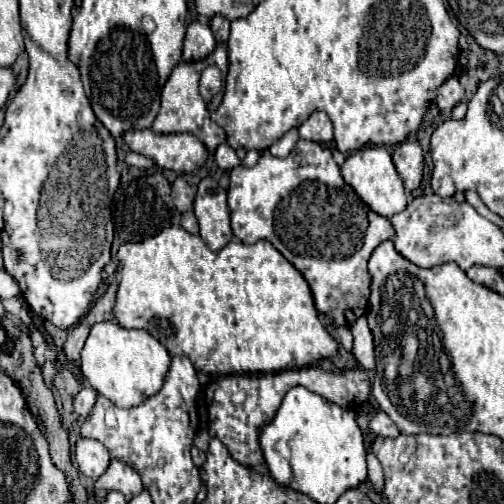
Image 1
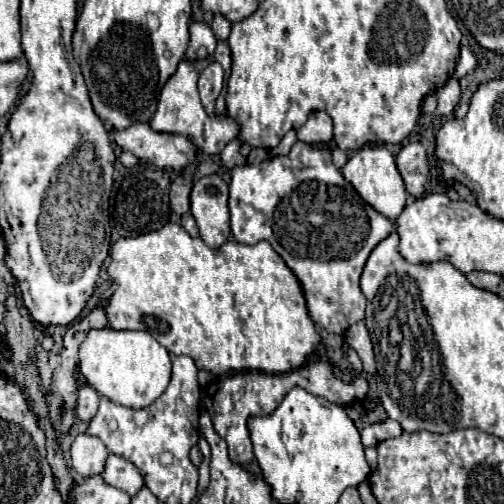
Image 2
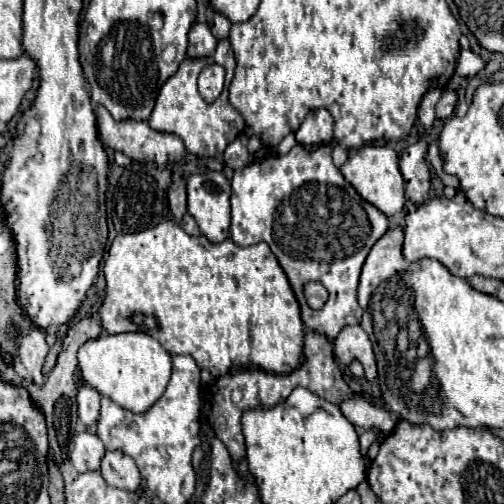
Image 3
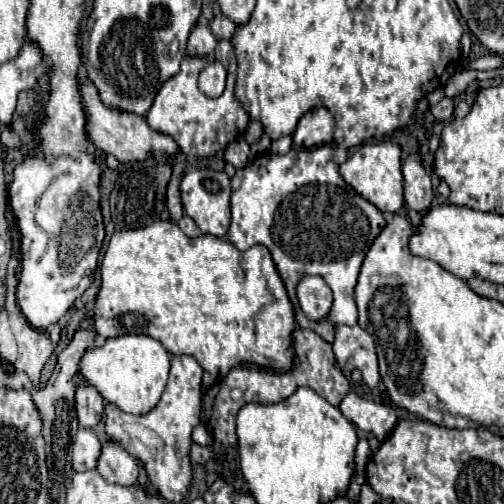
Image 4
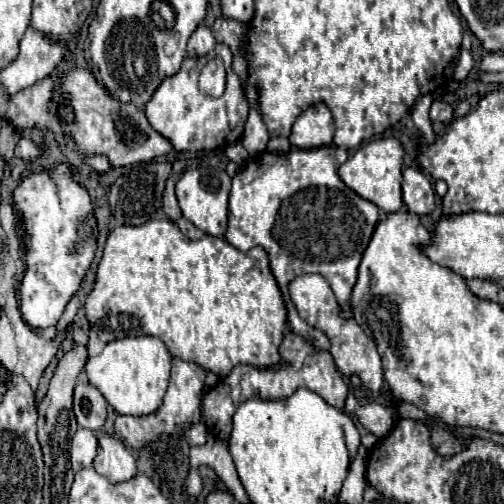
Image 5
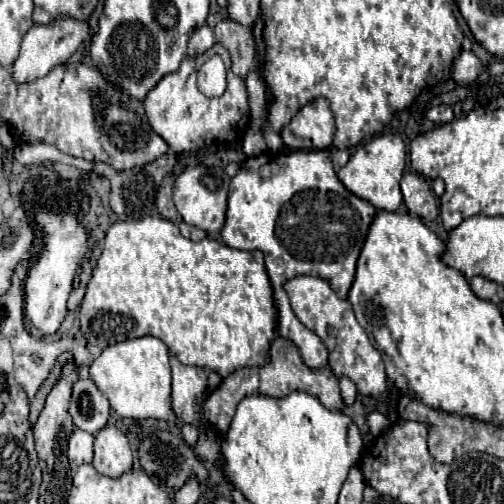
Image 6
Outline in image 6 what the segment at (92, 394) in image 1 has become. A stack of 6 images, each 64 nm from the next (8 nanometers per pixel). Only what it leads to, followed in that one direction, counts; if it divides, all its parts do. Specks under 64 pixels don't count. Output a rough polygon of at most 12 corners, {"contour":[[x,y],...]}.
{"contour":[[88,380],[72,386],[68,414],[76,428],[100,432],[110,402]]}

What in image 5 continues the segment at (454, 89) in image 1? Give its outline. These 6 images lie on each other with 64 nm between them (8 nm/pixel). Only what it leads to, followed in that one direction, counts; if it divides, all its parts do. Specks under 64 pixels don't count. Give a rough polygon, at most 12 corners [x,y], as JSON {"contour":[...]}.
{"contour":[[436,100],[430,108],[432,122],[452,120],[454,110],[448,102]]}

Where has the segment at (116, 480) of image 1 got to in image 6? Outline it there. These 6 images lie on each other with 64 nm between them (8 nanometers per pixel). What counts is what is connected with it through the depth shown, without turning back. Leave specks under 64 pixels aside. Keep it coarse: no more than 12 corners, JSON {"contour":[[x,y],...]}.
{"contour":[[120,424],[102,428],[94,468],[122,476],[132,468],[128,434]]}

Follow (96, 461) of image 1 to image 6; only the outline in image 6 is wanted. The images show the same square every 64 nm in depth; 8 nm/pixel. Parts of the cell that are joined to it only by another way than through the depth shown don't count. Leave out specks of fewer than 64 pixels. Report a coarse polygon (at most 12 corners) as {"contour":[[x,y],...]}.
{"contour":[[72,432],[66,458],[70,468],[92,460],[94,436]]}

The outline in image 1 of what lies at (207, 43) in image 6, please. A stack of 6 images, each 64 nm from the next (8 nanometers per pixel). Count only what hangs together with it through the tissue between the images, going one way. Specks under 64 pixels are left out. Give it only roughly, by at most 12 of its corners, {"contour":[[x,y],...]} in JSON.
{"contour":[[190,22],[182,60],[202,60],[212,54],[210,26]]}

